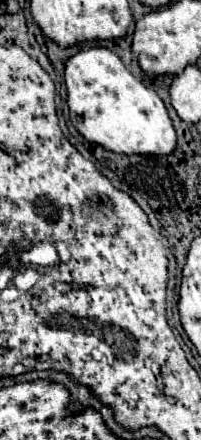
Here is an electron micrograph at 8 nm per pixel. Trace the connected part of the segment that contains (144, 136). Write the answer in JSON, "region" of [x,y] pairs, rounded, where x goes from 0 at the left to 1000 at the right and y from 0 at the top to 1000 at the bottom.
{"region":[[[423,109],[383,118],[323,145],[323,191],[333,191],[333,236],[353,250],[353,277],[413,305],[433,323],[493,327],[522,341],[592,345],[592,350],[751,350],[751,355],[841,355],[881,332],[881,305],[831,259],[811,227],[781,218],[771,205],[741,205],[701,191],[572,127],[542,109]]]}

